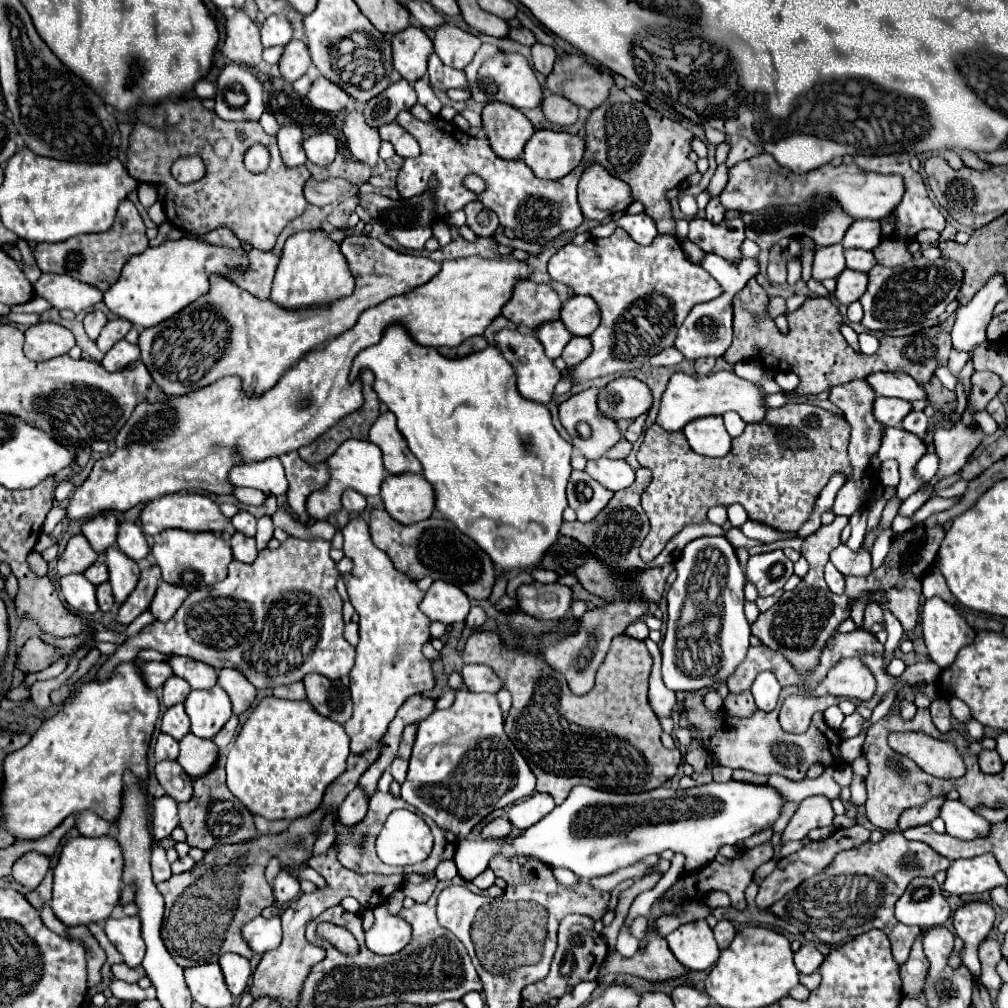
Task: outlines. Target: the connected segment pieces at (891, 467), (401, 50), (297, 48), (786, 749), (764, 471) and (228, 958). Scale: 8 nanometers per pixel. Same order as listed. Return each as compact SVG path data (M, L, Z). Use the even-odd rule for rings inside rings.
M894 459L890 461L884 461L882 463L882 467L880 467L880 483L884 483L886 487L888 485L892 485L892 487L896 487L900 481L900 474L899 474L899 466Z
M408 27L392 37L394 69L406 81L418 81L426 73L428 55L434 51L432 39L422 27Z
M292 39L284 47L284 53L282 53L278 65L280 65L280 75L286 81L292 83L298 77L302 77L308 71L308 67L310 67L310 55L308 55L308 49L306 49L304 41Z
M784 687L781 690L778 707L772 713L762 713L756 711L752 717L748 719L736 719L730 717L726 711L720 711L716 717L708 717L708 711L704 709L702 697L688 693L684 705L688 711L688 719L692 725L696 725L702 731L702 745L710 747L712 753L716 755L718 763L724 767L732 767L732 769L748 769L752 773L780 773L788 779L800 781L806 777L808 769L812 765L824 765L824 767L836 767L842 763L840 759L840 749L832 749L838 745L840 747L840 737L838 733L826 726L823 713L817 712L813 715L810 726L806 733L802 735L794 735L794 733L786 733L784 729L780 729L778 721L779 705L793 694L796 695L800 689L798 687Z
M786 403L778 409L768 407L768 419L764 419L764 423L748 423L744 433L732 439L732 449L726 457L710 459L694 453L682 431L668 433L654 423L646 431L644 441L636 453L638 463L652 471L652 481L642 495L642 507L650 519L650 533L640 545L640 557L650 563L664 549L668 539L682 531L686 525L708 521L706 513L714 505L728 507L732 503L740 503L746 509L748 517L754 521L760 521L780 531L798 531L808 521L816 505L818 493L828 483L830 475L836 471L842 471L844 475L852 473L846 457L848 437L850 425L844 417L838 417L836 413L824 411L814 405Z
M224 955L220 961L220 967L222 967L222 973L224 973L224 979L226 979L226 985L230 989L230 993L234 997L240 997L246 987L248 987L248 979L252 975L252 967L250 967L250 961L246 957L240 957L240 955Z

